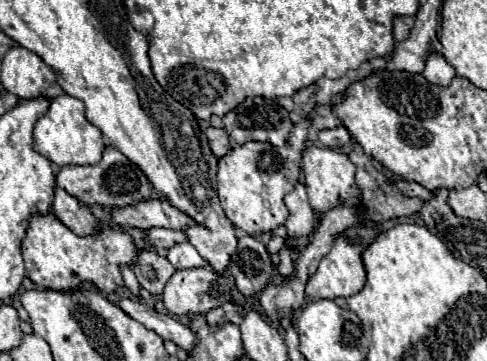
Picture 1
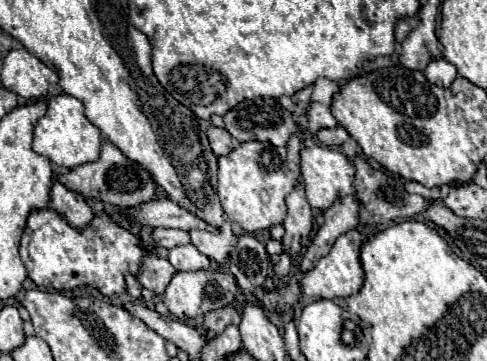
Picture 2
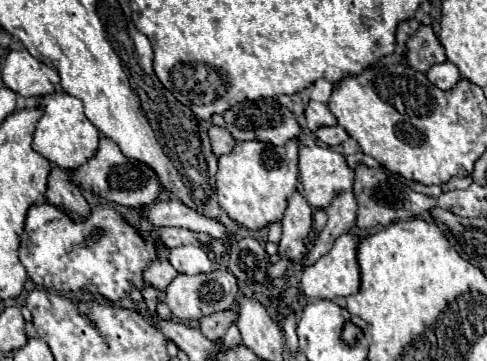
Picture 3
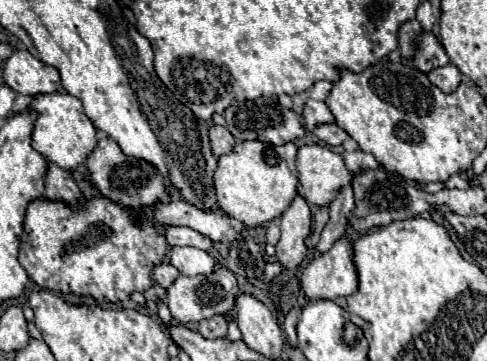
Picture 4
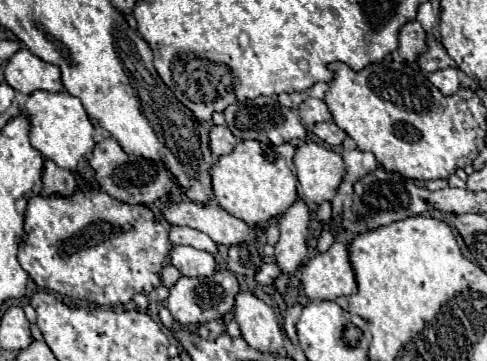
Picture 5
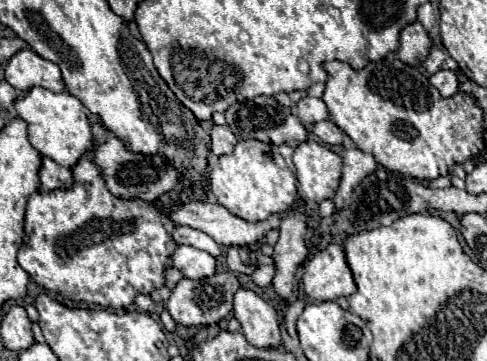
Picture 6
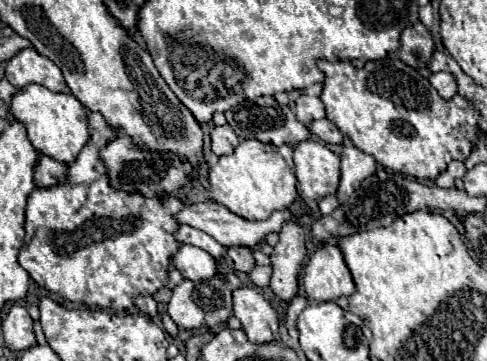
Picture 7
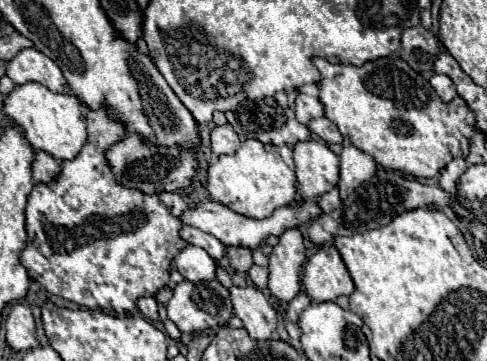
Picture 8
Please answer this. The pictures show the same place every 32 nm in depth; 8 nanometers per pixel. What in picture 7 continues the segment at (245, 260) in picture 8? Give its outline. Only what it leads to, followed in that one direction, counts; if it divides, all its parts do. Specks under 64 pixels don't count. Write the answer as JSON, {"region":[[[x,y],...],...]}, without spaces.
{"region":[[[228,248],[226,262],[234,272],[250,272],[256,264],[250,248]]]}

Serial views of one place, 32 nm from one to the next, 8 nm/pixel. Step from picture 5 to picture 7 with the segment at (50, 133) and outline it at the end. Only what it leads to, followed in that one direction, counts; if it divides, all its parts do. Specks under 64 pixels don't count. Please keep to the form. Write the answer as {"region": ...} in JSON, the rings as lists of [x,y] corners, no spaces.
{"region":[[[28,84],[24,88],[18,88],[10,98],[10,114],[26,126],[28,140],[36,148],[36,152],[42,152],[62,164],[74,162],[80,150],[88,144],[90,134],[86,108],[78,102],[76,96],[68,92],[56,94],[40,84]]]}

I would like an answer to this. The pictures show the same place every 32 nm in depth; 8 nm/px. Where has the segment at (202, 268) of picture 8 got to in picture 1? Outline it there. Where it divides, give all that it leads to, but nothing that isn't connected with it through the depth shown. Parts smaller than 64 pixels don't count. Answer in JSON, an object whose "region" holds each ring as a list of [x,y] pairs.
{"region":[[[176,244],[168,250],[168,260],[176,270],[186,270],[186,268],[206,268],[208,262],[198,254],[198,250],[190,244]]]}

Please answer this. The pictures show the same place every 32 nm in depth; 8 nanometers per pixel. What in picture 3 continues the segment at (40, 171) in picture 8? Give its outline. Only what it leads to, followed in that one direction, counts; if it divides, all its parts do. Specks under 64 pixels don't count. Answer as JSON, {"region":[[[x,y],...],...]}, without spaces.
{"region":[[[52,166],[52,170],[50,170],[46,200],[50,204],[64,208],[76,220],[86,218],[90,214],[90,206],[88,206],[86,198],[82,196],[80,188],[76,184],[72,184],[70,174],[58,166]]]}

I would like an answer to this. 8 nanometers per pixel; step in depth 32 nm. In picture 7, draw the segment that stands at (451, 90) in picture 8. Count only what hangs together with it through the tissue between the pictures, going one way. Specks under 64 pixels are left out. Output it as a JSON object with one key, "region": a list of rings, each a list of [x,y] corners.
{"region":[[[448,72],[432,74],[432,76],[430,76],[430,84],[438,90],[438,94],[440,94],[444,100],[450,100],[450,98],[456,94],[456,82],[454,82],[452,74],[448,74]]]}

